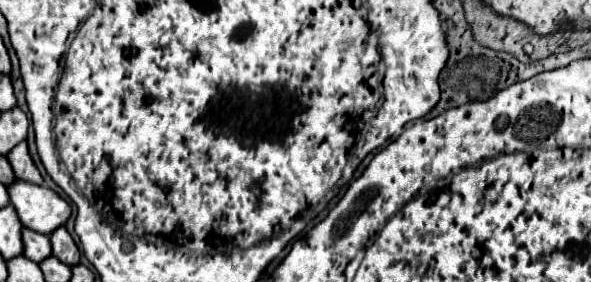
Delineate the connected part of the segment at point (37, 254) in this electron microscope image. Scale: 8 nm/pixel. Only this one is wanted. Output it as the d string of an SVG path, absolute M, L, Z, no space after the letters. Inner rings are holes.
M22 230L22 242L24 242L26 258L34 262L42 262L52 254L50 238L46 234L36 234L34 230Z

